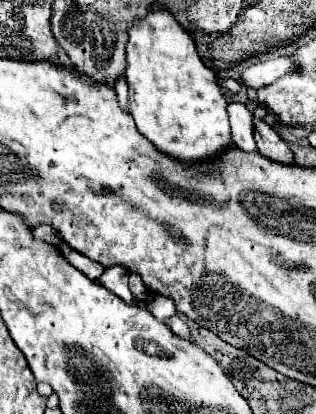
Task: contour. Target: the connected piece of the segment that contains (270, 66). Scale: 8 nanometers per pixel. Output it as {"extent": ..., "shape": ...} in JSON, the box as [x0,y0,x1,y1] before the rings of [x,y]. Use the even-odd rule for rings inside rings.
{"extent":[241,57,291,91],"shape":[[[275,57],[275,59],[269,59],[269,61],[267,59],[259,61],[259,63],[249,65],[241,73],[241,85],[249,91],[257,91],[259,87],[277,81],[289,69],[291,69],[291,63],[287,61],[287,57]]]}

